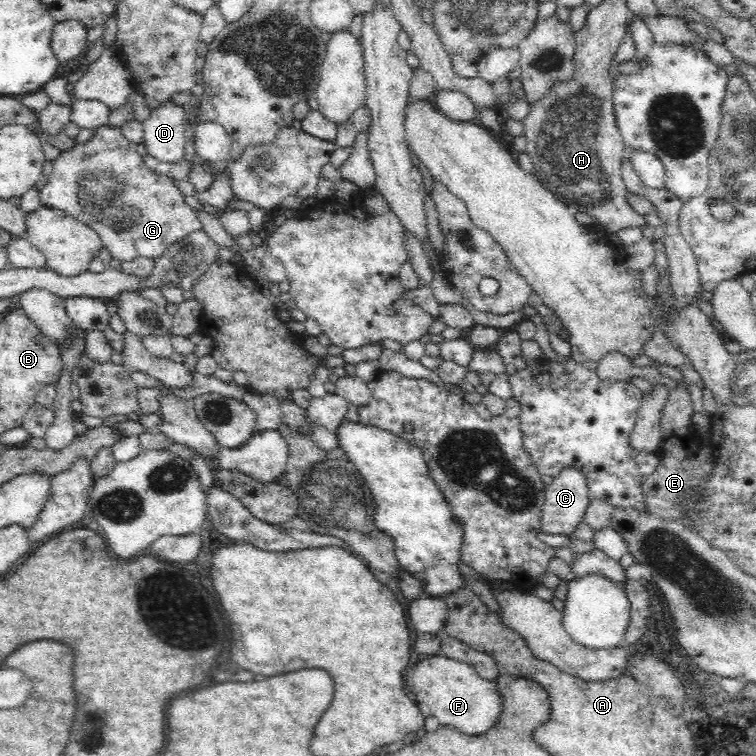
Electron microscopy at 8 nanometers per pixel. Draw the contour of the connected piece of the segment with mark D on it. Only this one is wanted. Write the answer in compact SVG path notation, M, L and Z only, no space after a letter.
M172 101L152 110L143 124L144 146L150 156L164 164L178 164L184 158L186 141L186 107Z

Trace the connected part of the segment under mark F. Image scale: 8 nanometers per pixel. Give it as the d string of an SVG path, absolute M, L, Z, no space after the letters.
M436 654L422 658L412 670L414 676L408 677L410 694L421 706L426 704L426 710L436 716L440 726L455 728L468 736L478 736L498 725L502 714L502 695L498 685L496 681L478 676L472 665Z

